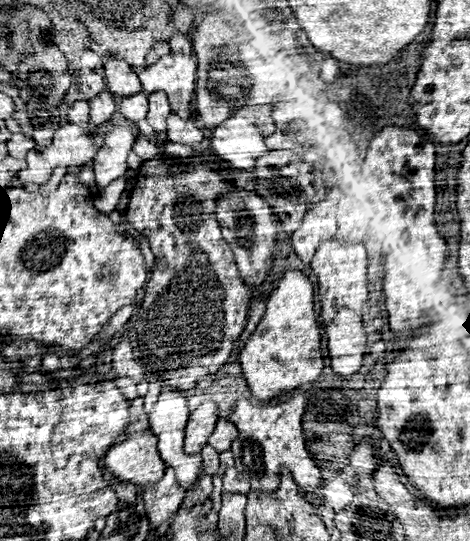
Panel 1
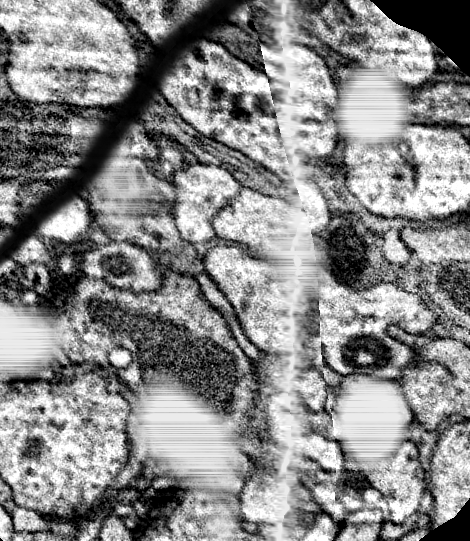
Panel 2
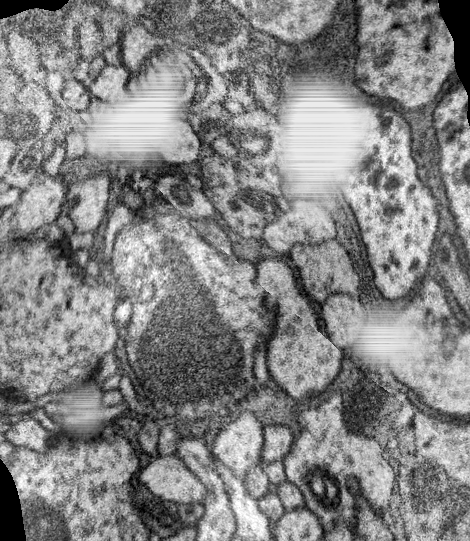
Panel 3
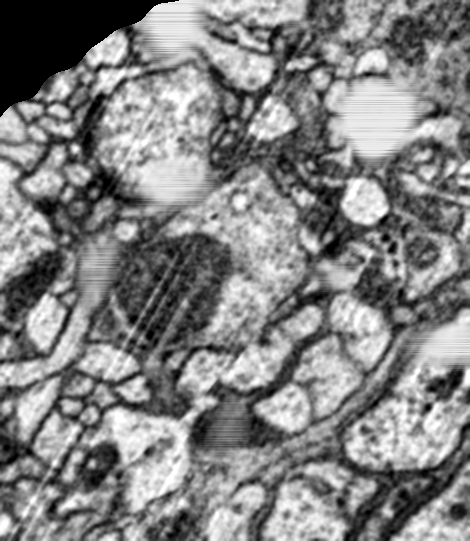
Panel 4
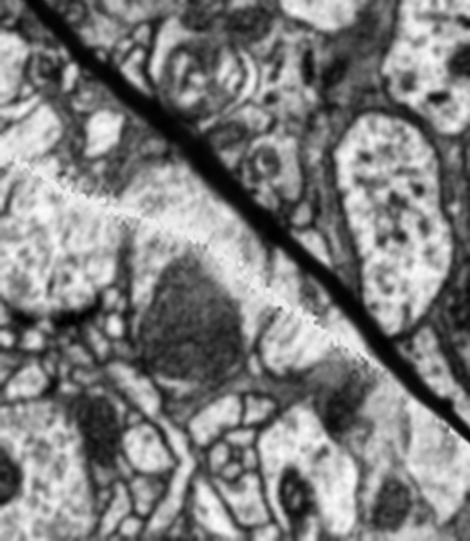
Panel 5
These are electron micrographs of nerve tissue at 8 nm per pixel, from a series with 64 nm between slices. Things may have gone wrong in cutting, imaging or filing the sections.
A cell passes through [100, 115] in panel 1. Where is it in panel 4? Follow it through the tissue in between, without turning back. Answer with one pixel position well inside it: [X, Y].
[320, 77]

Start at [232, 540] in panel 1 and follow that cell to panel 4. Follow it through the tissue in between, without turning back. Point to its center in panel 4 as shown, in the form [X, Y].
[57, 437]

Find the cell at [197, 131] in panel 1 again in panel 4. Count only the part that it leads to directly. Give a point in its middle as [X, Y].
[335, 167]

